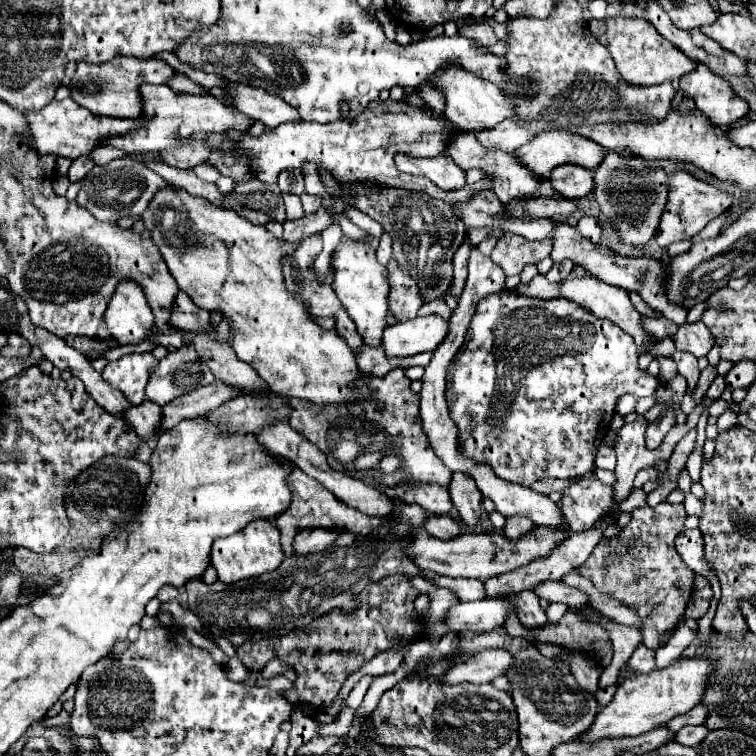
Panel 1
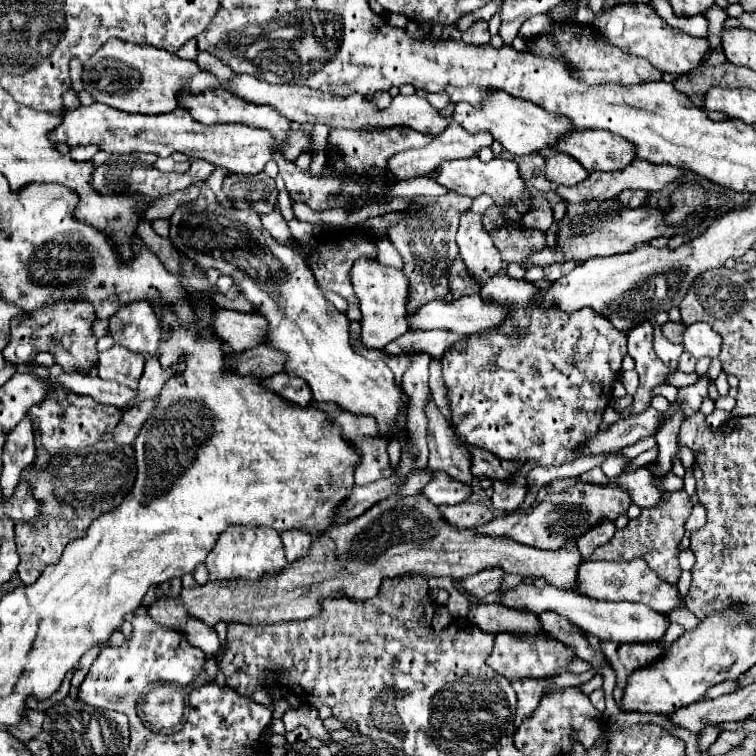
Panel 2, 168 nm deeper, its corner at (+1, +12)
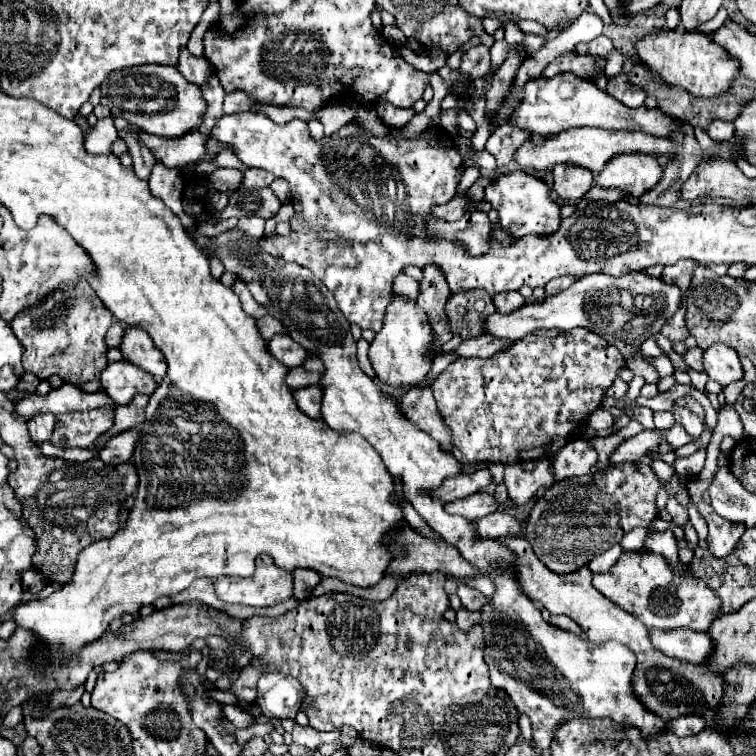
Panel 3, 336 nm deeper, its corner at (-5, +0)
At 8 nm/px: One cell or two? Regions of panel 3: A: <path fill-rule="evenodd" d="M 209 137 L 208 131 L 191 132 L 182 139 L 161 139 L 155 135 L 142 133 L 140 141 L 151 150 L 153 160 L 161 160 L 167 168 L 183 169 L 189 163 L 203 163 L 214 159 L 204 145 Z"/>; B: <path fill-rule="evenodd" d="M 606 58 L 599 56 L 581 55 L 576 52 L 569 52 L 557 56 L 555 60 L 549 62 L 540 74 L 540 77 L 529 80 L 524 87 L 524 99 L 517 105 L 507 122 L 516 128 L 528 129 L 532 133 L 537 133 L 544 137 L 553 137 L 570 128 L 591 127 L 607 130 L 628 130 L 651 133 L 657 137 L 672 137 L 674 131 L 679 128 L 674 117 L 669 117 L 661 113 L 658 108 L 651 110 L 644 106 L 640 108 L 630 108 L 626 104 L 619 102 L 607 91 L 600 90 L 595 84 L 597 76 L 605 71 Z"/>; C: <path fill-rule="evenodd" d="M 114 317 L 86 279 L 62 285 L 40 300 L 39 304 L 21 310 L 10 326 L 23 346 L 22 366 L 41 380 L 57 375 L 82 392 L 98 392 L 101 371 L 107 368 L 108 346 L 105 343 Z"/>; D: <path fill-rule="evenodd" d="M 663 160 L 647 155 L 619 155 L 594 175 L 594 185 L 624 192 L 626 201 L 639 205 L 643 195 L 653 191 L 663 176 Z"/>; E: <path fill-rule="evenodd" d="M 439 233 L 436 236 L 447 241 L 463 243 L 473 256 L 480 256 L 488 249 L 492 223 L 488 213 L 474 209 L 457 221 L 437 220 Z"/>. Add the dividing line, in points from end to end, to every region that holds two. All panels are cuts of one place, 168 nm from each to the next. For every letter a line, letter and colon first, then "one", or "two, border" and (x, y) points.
A: one
B: two, border (540, 77), (550, 77), (562, 71), (571, 71), (594, 83)
C: one
D: one
E: one

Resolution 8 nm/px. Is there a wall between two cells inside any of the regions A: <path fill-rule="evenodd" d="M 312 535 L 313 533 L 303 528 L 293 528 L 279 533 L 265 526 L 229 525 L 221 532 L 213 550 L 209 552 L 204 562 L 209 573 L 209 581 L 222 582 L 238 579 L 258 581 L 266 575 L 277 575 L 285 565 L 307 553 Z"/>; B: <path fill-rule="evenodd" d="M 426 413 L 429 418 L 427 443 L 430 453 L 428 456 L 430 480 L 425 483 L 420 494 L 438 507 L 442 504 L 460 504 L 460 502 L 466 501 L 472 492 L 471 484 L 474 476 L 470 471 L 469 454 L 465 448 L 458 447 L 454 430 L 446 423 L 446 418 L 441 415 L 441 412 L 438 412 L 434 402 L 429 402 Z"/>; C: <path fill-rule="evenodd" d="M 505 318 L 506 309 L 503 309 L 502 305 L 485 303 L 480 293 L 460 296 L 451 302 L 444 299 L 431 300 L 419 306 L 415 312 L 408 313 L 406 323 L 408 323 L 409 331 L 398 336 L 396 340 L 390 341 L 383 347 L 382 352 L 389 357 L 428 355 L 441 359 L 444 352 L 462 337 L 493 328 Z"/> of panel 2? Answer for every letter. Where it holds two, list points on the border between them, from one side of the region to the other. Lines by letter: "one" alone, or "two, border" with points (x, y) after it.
A: two, border (280, 533), (284, 548), (288, 562)
B: two, border (428, 469), (444, 470), (459, 482), (470, 486)
C: two, border (409, 331), (420, 330), (424, 332), (433, 329), (444, 329), (455, 331), (462, 336)

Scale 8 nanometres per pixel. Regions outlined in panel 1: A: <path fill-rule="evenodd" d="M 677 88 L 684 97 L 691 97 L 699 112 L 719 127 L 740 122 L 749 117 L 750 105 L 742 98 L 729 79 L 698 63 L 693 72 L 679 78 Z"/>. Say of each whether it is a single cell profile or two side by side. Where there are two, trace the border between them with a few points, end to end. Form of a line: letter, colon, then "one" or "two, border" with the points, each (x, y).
A: one

